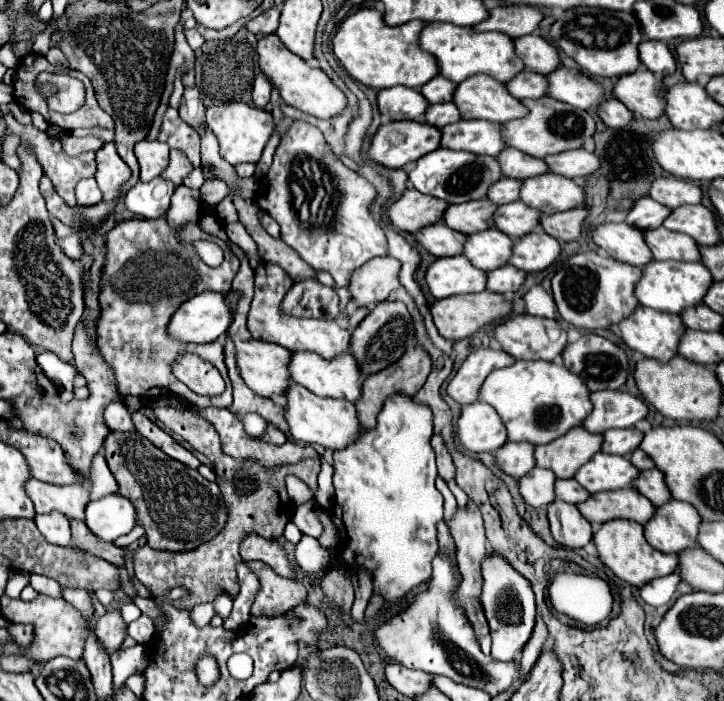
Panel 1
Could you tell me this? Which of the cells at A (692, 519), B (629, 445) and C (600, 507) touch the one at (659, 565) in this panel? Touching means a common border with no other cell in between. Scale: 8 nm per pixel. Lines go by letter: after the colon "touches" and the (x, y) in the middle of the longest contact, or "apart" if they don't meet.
A: touches (654, 547)
B: apart
C: touches (622, 518)

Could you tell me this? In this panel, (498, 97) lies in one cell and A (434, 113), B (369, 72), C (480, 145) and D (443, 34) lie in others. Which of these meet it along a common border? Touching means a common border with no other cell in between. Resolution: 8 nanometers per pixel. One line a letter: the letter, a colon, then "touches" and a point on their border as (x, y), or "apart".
A: touches (457, 108)
B: apart
C: touches (482, 119)
D: touches (482, 73)

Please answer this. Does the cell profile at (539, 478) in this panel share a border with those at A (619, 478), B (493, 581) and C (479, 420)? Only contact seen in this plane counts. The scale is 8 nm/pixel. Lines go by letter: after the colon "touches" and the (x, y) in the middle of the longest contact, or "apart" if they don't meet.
A: apart
B: apart
C: apart

